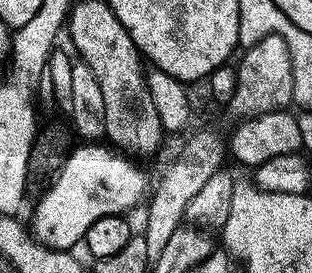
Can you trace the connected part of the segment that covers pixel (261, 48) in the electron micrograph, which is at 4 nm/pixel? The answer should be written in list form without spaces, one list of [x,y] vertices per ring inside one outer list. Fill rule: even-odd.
[[[270,33],[244,53],[247,54],[240,59],[235,69],[235,93],[229,102],[229,108],[236,113],[236,118],[260,117],[266,113],[286,110],[292,104],[295,92],[291,55],[285,39],[281,39],[281,35]]]

